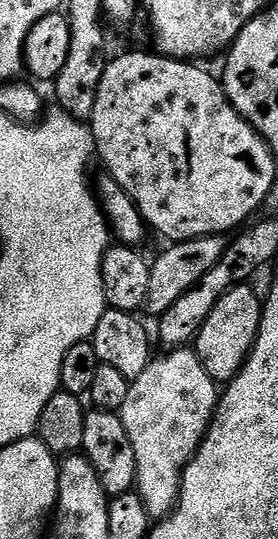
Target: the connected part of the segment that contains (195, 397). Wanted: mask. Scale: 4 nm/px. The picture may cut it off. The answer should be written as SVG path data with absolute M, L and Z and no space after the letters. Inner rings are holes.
M191 348L173 349L163 354L165 357L157 356L146 367L146 371L142 371L142 375L138 375L128 386L128 394L126 395L126 403L122 403L119 407L120 418L126 427L126 435L130 435L130 443L134 447L134 459L136 460L136 484L135 492L140 494L142 503L146 503L146 511L153 519L163 519L176 508L176 502L180 500L180 488L182 487L182 479L184 478L184 469L192 462L192 456L200 450L200 444L204 442L204 436L208 434L208 427L212 423L212 418L216 415L216 406L218 404L218 383L206 371L206 367L202 367L200 356Z

